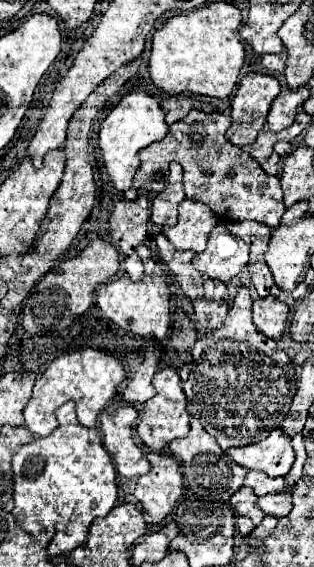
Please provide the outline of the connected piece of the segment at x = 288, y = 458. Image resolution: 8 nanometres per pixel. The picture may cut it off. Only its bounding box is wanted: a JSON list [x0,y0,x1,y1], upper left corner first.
[226,428,294,478]

